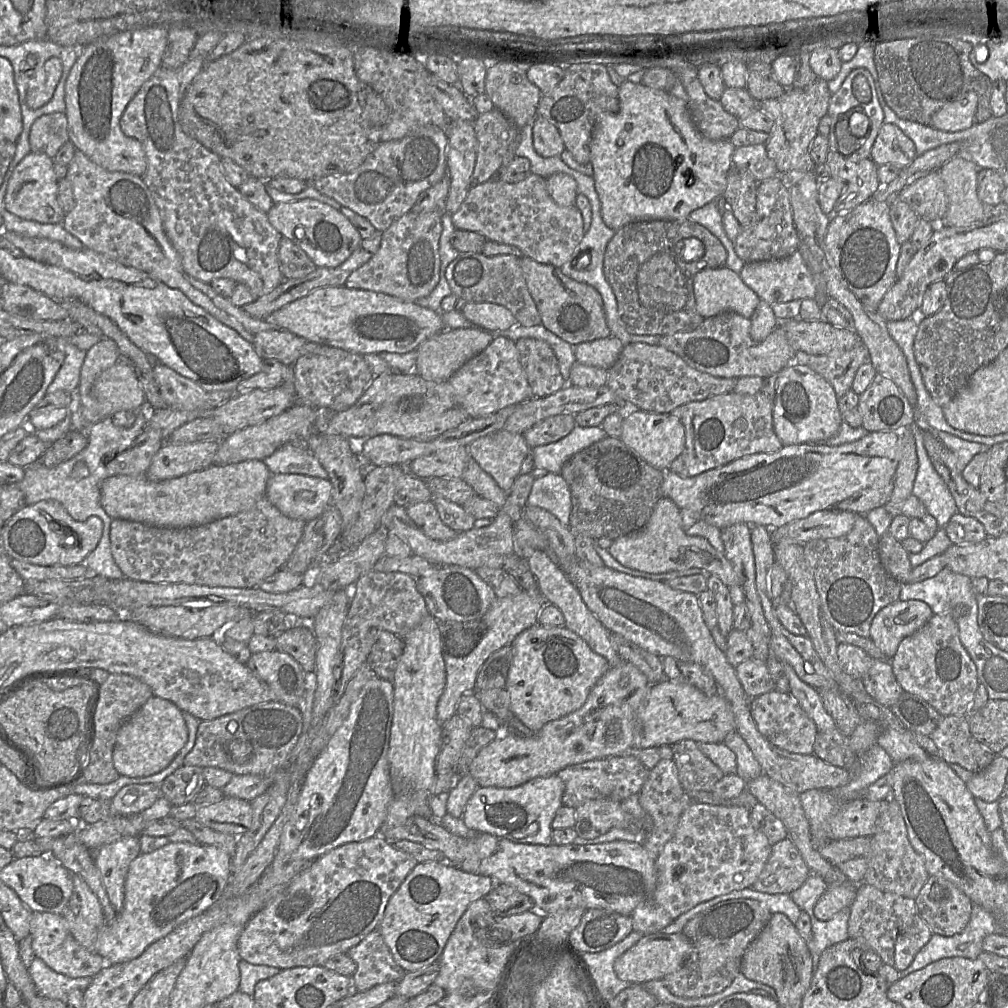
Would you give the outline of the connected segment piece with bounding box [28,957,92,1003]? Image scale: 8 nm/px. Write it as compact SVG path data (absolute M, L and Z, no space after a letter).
M35 958L28 968L37 991L42 996L66 1003L68 993L78 989L84 991L92 977L70 978L49 968L43 960Z

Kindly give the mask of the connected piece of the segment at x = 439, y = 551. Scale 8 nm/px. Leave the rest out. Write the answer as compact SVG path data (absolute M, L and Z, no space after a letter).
M396 504L384 514L380 526L401 537L410 547L412 554L438 565L454 564L473 570L480 567L502 568L506 557L517 552L513 522L501 509L488 526L460 532L447 541L433 540L426 536L410 519L405 508Z

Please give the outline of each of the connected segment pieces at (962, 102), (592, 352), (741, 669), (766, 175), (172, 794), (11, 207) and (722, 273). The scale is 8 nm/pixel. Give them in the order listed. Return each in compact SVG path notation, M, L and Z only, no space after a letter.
M970 91L960 99L942 107L936 112L930 126L945 132L959 132L975 124L978 96Z
M609 336L573 347L574 356L579 363L608 370L618 359L624 344L618 338Z
M747 659L735 667L737 678L749 698L770 692L776 687L767 669L766 663Z
M764 144L736 148L732 155L732 165L749 171L757 183L780 176Z
M182 765L158 785L161 795L173 806L193 802L196 794L206 784L202 771L203 768L198 766Z
M31 151L15 167L7 186L4 206L12 214L44 224L62 223L65 218L58 201L58 179L54 161L42 152Z
M726 266L699 271L693 281L696 309L704 318L737 313L750 318L760 297Z

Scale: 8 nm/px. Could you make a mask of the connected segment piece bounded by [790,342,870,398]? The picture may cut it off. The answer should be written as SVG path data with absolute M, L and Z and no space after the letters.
M862 343L850 350L827 355L809 355L797 352L797 358L790 364L804 364L826 379L833 387L837 398L844 396L852 387L859 367L870 361L869 351Z

